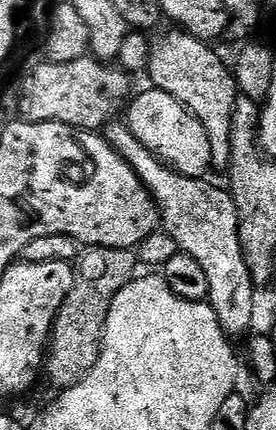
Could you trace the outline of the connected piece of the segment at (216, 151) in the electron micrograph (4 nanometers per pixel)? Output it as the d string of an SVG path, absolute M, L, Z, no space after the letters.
M172 28L169 31L169 34L162 35L157 42L155 40L151 43L148 51L146 74L152 77L151 85L155 89L174 96L174 100L181 102L199 120L202 128L206 128L206 137L210 140L210 156L212 157L213 167L227 167L230 160L230 116L234 112L234 100L238 93L233 71L230 69L229 63L227 66L212 51L213 47L209 43L185 34L179 28Z

